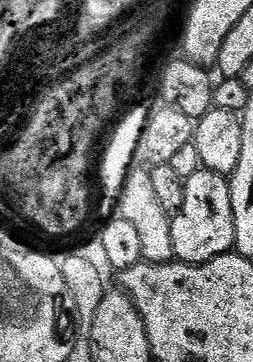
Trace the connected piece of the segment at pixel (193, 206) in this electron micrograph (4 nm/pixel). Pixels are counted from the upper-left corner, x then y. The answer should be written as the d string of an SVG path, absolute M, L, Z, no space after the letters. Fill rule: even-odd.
M202 169L184 180L184 188L186 201L182 201L179 213L172 216L176 259L182 263L208 263L214 257L229 254L236 245L231 182L223 175Z

